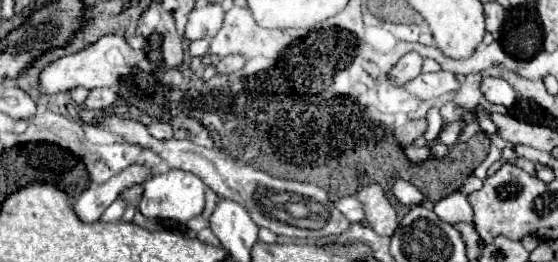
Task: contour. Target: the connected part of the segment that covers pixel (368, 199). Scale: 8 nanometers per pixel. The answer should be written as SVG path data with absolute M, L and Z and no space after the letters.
M370 184L360 188L356 196L364 204L370 228L380 236L392 236L392 232L398 228L398 220L392 204L384 196L384 190L378 184Z

